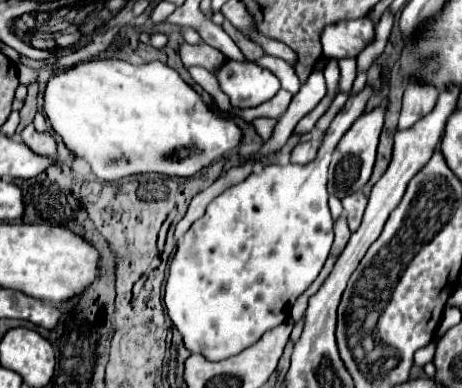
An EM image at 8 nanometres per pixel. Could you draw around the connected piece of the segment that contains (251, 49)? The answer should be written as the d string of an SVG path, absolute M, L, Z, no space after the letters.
M228 20L222 24L225 32L234 40L236 45L242 50L242 53L249 61L254 61L264 55L262 48L256 43L248 40L238 29L236 29Z

